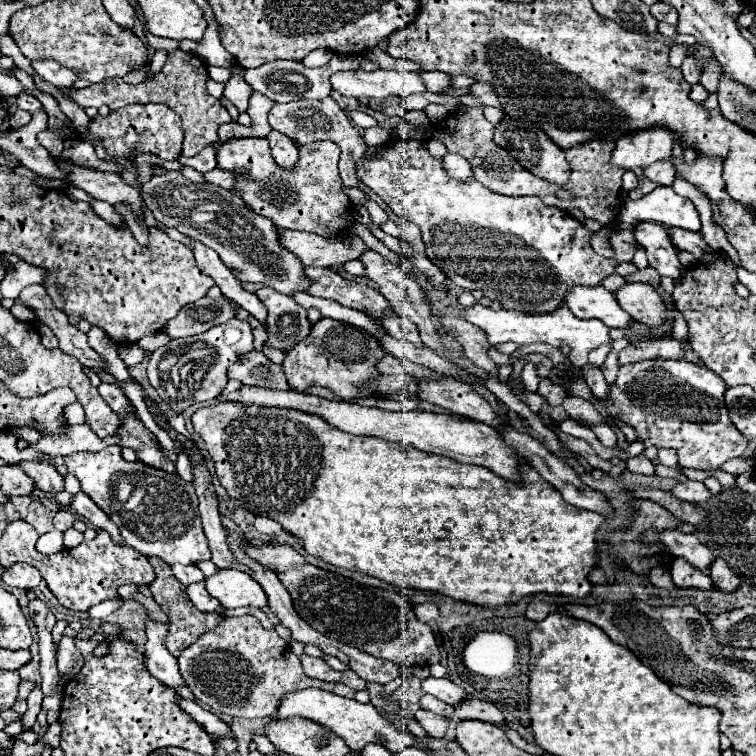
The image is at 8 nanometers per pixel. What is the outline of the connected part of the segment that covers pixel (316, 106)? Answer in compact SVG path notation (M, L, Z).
M326 96L324 100L318 100L318 102L298 100L298 102L288 102L288 104L274 104L268 114L268 120L274 130L282 132L284 136L298 142L300 146L308 144L308 142L318 142L318 140L336 142L342 148L342 162L338 166L340 166L340 176L342 176L344 186L358 186L360 184L354 164L366 152L366 144L360 136L360 130L350 122L346 112L336 102L332 102L330 96Z

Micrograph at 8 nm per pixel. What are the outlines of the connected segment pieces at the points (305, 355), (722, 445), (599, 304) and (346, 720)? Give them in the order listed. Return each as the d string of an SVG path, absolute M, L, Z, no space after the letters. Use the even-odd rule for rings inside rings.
M322 318L312 326L312 332L306 340L302 340L290 352L286 352L282 368L292 390L304 392L312 386L322 386L332 390L340 398L352 400L368 398L374 394L374 390L366 388L366 382L376 380L380 376L376 364L382 360L382 356L384 350L380 342L366 330L332 318Z
M642 360L636 364L620 366L616 382L608 388L608 400L612 402L618 414L618 422L632 426L638 436L638 442L642 442L644 448L674 448L680 456L682 468L714 472L726 460L742 456L748 444L748 440L740 436L740 432L732 426L728 418L728 410L724 404L726 388L728 386L724 384L724 380L720 380L720 376L716 376L704 366L696 366L684 360Z
M576 286L566 294L566 304L578 318L598 318L608 328L626 328L632 318L628 312L624 312L612 292L608 292L604 286L586 288Z
M306 688L302 692L284 694L284 700L280 700L280 708L278 708L276 716L280 720L292 718L292 716L314 720L314 722L326 726L328 730L336 732L340 738L344 738L352 750L362 750L368 742L374 742L374 740L382 742L390 752L402 752L404 748L410 748L414 744L414 740L408 732L402 732L396 726L392 726L372 704L360 704L356 700L342 698L342 696L324 692L318 688Z

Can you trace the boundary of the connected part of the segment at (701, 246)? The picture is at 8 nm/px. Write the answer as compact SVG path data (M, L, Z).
M670 228L670 240L676 248L680 250L688 250L692 254L696 254L698 258L706 252L712 252L710 246L704 242L700 232L688 232L688 230L680 230L680 228Z

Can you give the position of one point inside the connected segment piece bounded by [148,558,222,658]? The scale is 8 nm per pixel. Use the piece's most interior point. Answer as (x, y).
(187, 624)

